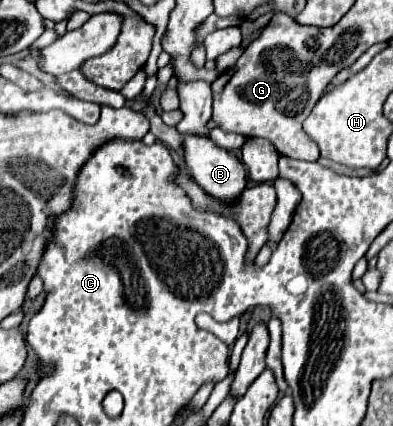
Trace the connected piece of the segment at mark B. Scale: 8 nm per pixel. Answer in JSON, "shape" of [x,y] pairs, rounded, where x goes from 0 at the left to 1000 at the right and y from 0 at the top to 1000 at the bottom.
{"shape":[[[468,319],[468,357],[463,357],[468,385],[483,399],[489,418],[504,427],[504,437],[514,437],[534,460],[585,474],[595,469],[616,441],[626,441],[626,399],[621,385],[590,366],[585,357],[555,347],[529,319]]]}

